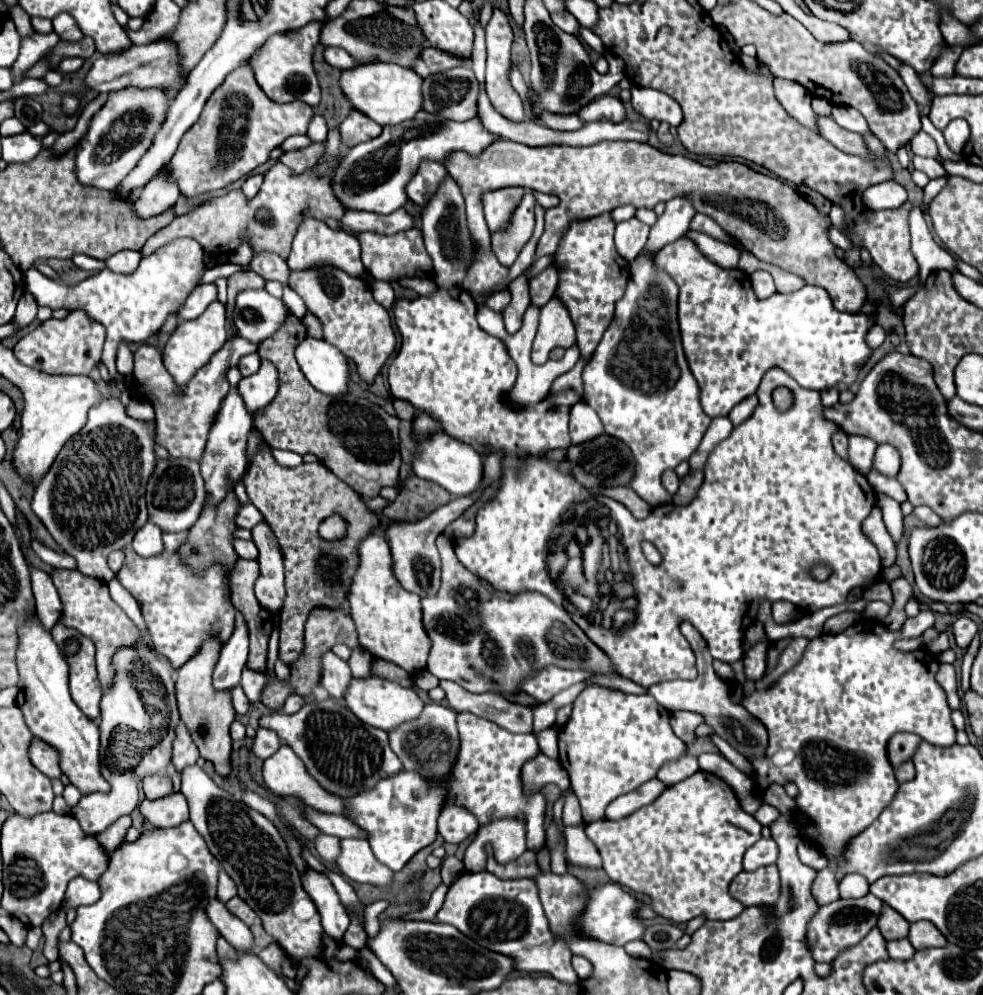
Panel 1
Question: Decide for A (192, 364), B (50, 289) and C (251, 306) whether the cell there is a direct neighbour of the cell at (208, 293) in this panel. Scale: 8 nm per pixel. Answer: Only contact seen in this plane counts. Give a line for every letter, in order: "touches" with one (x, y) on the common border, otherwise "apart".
A: touches (199, 315)
B: touches (187, 297)
C: apart

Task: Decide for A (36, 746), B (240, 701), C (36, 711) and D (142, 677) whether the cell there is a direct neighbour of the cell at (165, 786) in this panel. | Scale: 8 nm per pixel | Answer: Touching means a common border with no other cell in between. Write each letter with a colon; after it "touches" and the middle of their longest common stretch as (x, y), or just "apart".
A: apart
B: apart
C: apart
D: touches (148, 774)

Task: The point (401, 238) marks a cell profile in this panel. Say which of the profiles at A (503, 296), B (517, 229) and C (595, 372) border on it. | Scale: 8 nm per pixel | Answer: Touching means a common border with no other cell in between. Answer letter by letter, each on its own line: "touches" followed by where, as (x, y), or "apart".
A: apart
B: apart
C: apart

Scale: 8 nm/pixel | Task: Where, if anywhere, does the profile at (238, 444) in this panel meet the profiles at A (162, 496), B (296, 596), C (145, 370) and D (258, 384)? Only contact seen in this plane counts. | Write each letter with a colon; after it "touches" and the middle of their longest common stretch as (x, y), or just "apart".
A: touches (203, 481)
B: touches (247, 468)
C: touches (212, 423)
D: touches (243, 401)

